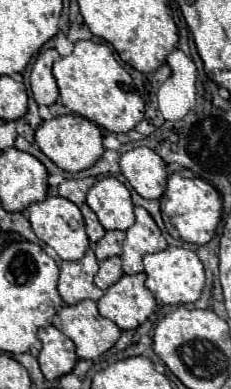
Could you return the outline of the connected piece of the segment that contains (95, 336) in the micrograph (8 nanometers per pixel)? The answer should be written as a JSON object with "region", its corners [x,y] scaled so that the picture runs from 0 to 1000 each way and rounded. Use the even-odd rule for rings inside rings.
{"region":[[[355,771],[251,802],[268,853],[329,884],[329,910],[355,925],[398,925],[476,900],[511,869],[519,843],[424,807],[407,771]]]}

